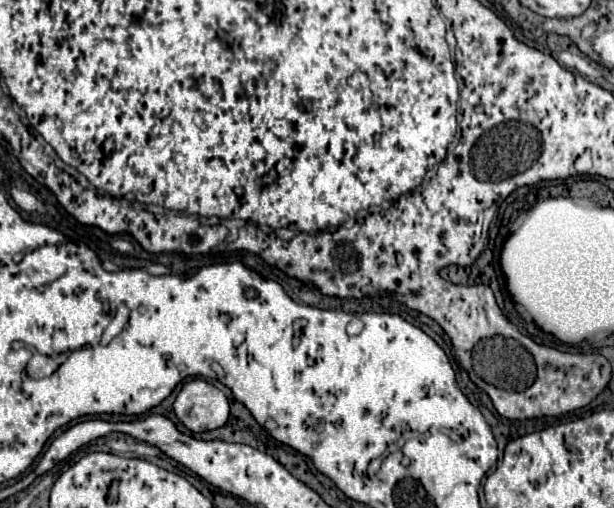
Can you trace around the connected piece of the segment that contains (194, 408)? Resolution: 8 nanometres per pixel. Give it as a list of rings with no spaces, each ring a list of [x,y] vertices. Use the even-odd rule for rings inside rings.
[[[204,379],[188,381],[174,401],[176,417],[194,433],[212,431],[228,421],[226,395]]]

